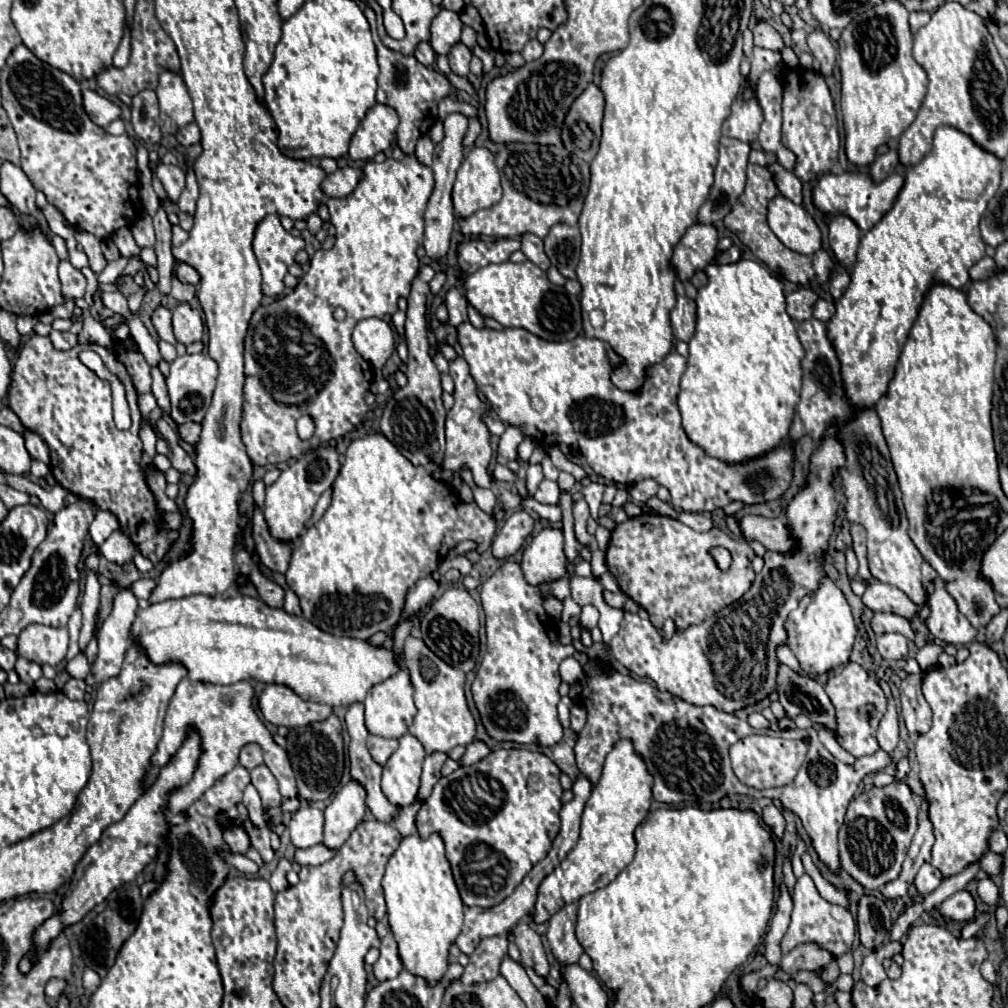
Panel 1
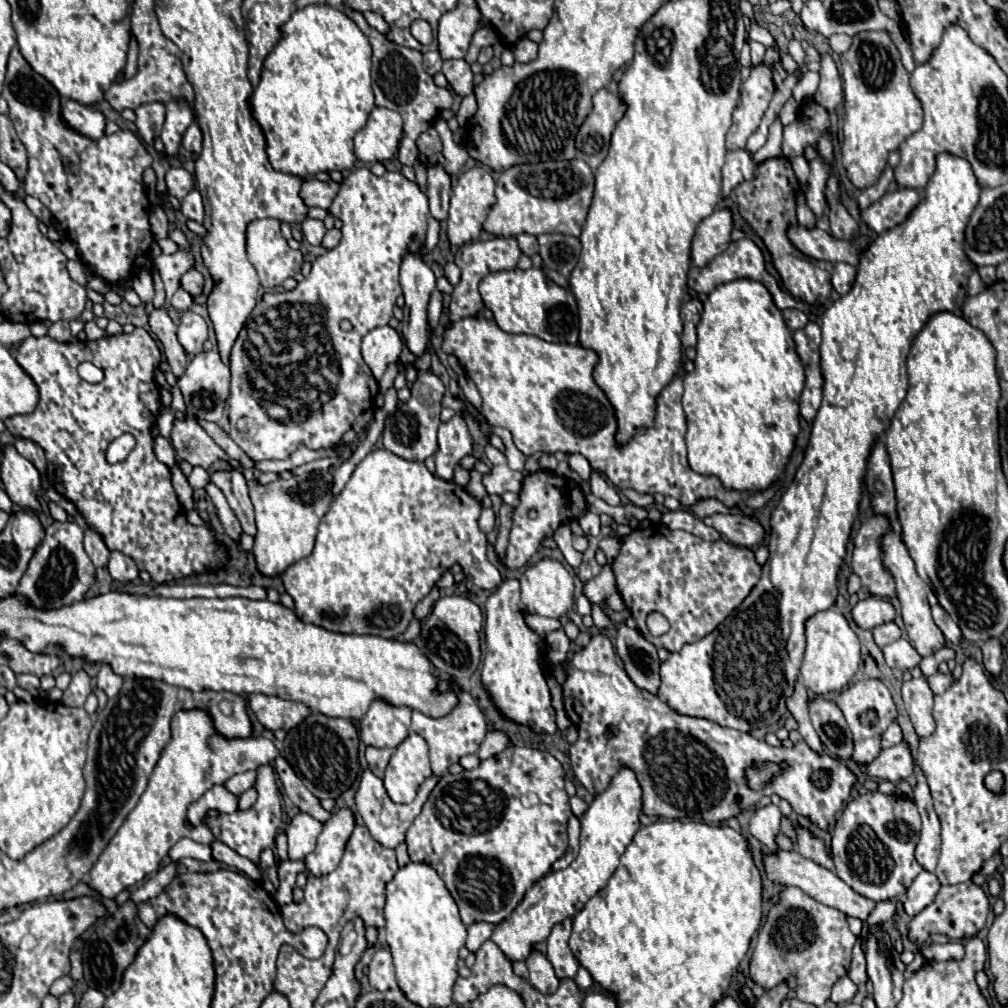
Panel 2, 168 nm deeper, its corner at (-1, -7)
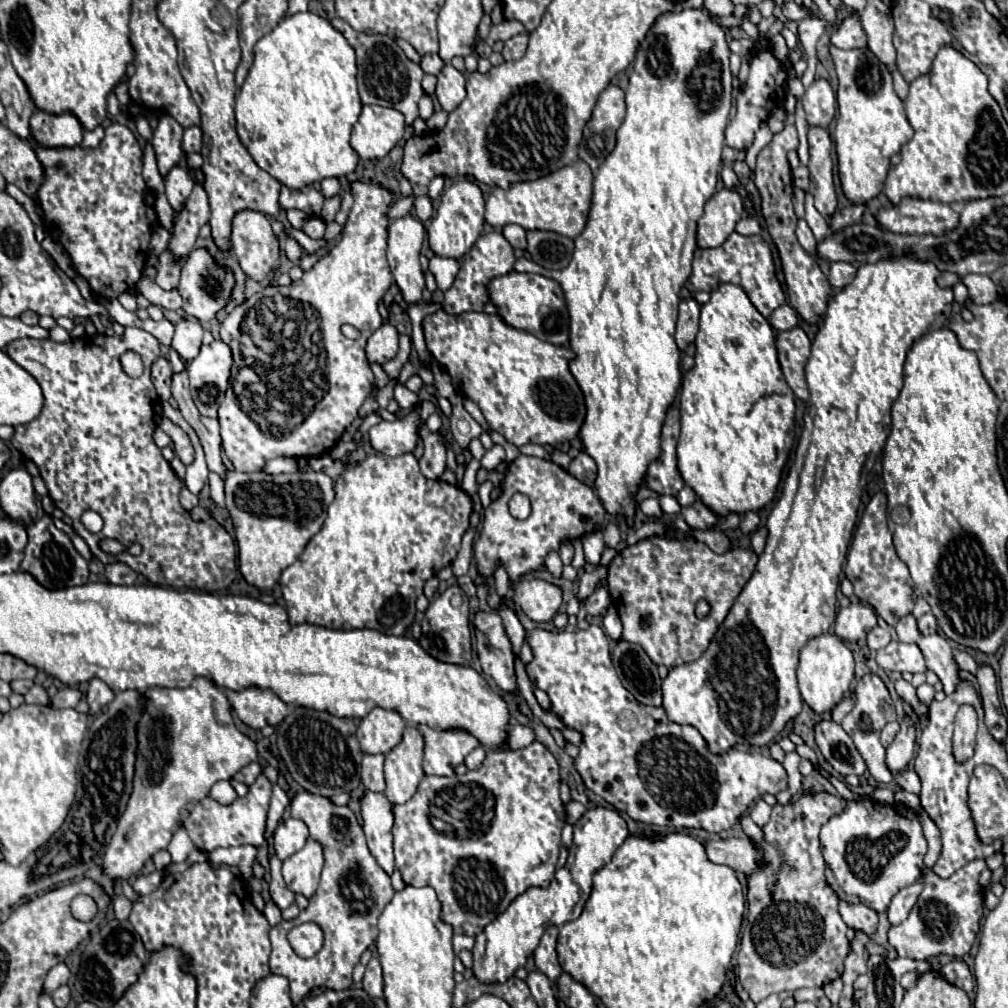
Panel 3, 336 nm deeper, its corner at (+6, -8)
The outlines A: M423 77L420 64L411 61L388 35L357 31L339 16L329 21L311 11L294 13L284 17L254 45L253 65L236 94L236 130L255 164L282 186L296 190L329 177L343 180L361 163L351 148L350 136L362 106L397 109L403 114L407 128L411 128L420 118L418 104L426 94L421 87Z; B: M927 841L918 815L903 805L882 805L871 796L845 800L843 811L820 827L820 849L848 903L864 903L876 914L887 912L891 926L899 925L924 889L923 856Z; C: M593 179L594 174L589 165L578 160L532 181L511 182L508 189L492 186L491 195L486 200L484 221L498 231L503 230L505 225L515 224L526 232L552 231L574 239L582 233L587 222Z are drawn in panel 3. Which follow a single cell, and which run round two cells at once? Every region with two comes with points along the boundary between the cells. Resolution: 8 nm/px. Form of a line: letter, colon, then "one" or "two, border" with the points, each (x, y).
A: two, border (330, 21), (354, 50), (357, 69), (355, 78), (362, 105)
B: two, border (922, 875), (911, 884), (903, 886), (892, 897), (886, 910)
C: one

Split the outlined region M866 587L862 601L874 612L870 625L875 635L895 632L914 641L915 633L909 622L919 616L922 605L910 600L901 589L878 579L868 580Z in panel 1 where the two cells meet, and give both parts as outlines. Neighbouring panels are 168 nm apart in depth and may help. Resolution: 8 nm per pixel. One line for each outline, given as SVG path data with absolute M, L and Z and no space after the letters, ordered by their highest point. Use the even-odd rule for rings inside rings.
M872 578L866 584L866 591L862 595L862 601L873 612L891 612L905 617L911 621L919 616L922 605L910 600L904 591L889 583Z
M874 612L873 618L870 621L872 630L875 635L883 635L883 633L900 633L907 640L914 641L915 633L911 629L911 625L905 617L895 615L891 612Z

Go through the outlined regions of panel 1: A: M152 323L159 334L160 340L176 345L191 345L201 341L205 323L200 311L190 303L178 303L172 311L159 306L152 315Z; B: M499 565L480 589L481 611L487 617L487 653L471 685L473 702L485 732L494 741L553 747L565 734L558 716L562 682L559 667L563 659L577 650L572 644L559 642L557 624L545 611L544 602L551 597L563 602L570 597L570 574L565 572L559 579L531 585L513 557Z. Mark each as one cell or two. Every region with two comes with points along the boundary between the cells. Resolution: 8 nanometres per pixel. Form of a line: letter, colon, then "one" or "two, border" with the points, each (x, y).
A: two, border (171, 311), (171, 329), (173, 336), (178, 342)
B: one

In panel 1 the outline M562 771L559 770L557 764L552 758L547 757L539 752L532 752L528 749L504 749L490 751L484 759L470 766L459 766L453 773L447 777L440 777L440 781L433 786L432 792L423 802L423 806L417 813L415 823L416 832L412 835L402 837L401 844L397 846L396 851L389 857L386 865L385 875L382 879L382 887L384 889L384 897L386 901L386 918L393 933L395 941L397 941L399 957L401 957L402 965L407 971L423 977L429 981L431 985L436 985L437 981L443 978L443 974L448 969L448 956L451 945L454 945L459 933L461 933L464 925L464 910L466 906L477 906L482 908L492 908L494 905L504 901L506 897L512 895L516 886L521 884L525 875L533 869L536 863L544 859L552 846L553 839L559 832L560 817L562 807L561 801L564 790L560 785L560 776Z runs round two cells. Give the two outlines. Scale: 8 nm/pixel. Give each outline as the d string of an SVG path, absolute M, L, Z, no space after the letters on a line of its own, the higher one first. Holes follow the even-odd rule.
M499 748L497 750L490 751L484 759L481 759L478 763L474 763L470 766L459 766L453 773L447 775L447 777L440 777L440 781L433 786L432 792L427 797L426 801L423 802L423 806L419 813L417 813L415 823L416 832L421 835L423 839L426 839L431 833L439 833L444 841L445 851L447 860L451 865L453 877L455 883L459 889L460 897L463 900L465 906L477 906L482 908L492 908L494 905L504 901L506 897L512 895L516 886L521 884L525 875L533 869L536 863L539 863L541 859L544 859L552 846L553 839L559 832L560 828L560 817L562 807L564 806L561 801L564 790L560 785L560 776L562 771L559 770L557 764L552 761L552 758L547 757L539 752L532 752L528 749L504 749Z
M414 832L402 837L401 844L389 857L382 887L386 901L386 922L397 941L402 965L413 975L436 985L448 969L449 950L462 931L466 909L441 835L433 832L423 839L418 832Z

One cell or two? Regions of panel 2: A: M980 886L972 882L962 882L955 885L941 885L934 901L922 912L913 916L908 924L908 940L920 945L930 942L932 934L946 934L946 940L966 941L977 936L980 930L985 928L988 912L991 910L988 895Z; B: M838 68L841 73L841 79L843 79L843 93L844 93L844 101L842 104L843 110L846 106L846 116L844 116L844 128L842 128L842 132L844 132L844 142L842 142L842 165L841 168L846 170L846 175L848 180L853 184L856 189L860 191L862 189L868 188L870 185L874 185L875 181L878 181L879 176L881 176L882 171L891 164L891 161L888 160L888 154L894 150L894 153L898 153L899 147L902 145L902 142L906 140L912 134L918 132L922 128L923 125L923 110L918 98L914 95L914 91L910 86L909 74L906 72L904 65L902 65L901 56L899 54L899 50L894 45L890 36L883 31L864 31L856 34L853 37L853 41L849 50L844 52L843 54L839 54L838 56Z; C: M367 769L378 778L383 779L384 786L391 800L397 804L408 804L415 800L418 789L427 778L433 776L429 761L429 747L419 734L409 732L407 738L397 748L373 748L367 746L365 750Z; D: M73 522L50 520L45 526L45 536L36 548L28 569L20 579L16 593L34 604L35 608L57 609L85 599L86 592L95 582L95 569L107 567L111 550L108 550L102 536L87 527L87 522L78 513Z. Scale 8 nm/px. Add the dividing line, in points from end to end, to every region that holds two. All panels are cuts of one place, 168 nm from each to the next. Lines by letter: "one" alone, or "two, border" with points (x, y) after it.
A: one
B: one
C: two, border (395, 749), (384, 770), (383, 779)
D: two, border (87, 527), (83, 531), (83, 549), (88, 559), (96, 567)

